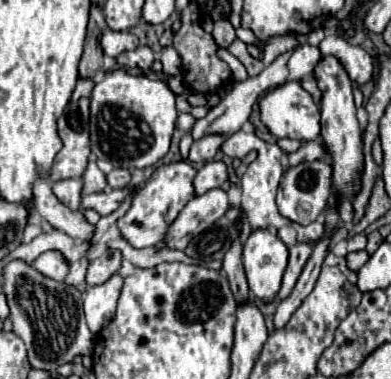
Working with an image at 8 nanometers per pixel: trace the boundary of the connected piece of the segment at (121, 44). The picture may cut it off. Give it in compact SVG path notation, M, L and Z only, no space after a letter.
M108 29L108 31L102 35L102 41L100 41L100 43L102 43L102 49L104 49L106 55L118 57L118 55L124 53L124 51L136 49L136 47L138 47L138 37L132 35L132 33Z

